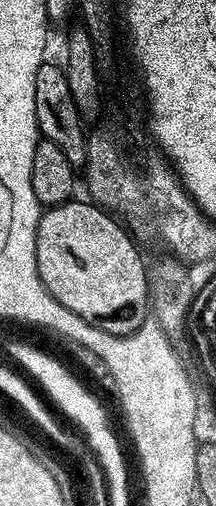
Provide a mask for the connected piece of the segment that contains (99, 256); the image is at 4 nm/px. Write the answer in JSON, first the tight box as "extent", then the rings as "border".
{"extent":[36,199,150,337],"border":[[[73,199],[65,205],[53,205],[41,212],[36,232],[38,275],[46,291],[50,291],[50,295],[54,295],[62,307],[70,307],[74,315],[86,319],[102,331],[125,337],[140,330],[150,313],[146,261],[140,258],[136,250],[137,242],[113,214],[91,200],[83,200]]]}

